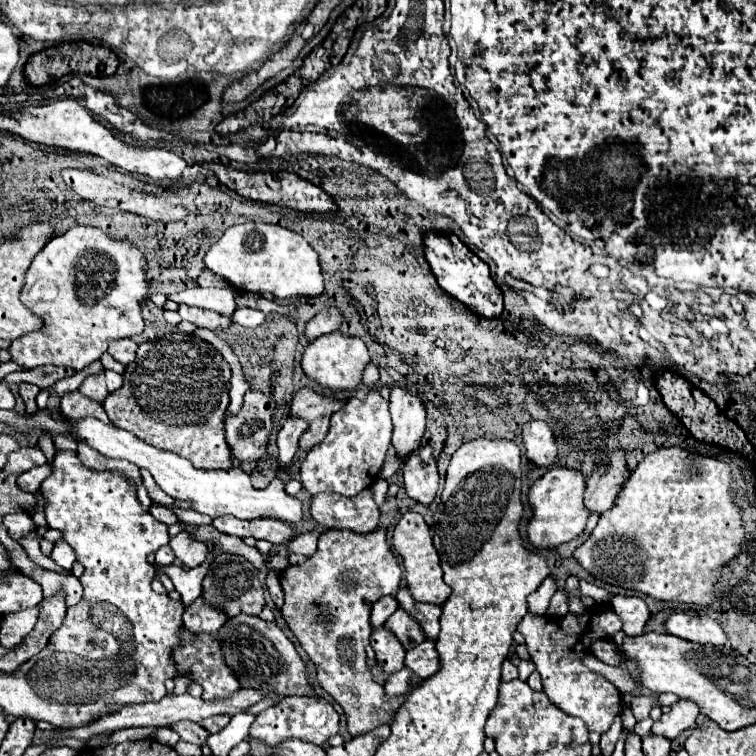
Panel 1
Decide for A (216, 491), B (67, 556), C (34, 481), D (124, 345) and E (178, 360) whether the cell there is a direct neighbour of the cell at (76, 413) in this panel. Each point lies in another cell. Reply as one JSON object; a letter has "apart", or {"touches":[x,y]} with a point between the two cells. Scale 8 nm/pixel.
{"A":{"touches":[92,417]},"B":"apart","C":"apart","D":"apart","E":{"touches":[106,412]}}

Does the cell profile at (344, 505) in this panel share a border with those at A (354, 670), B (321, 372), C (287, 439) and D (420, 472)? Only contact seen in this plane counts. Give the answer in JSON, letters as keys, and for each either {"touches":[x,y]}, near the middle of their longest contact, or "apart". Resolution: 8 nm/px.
{"A":{"touches":[351,530]},"B":"apart","C":"apart","D":"apart"}

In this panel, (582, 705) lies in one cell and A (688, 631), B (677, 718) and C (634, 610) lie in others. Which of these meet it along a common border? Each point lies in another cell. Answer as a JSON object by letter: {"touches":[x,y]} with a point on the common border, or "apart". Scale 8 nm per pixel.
{"A":"apart","B":"apart","C":{"touches":[616,614]}}

